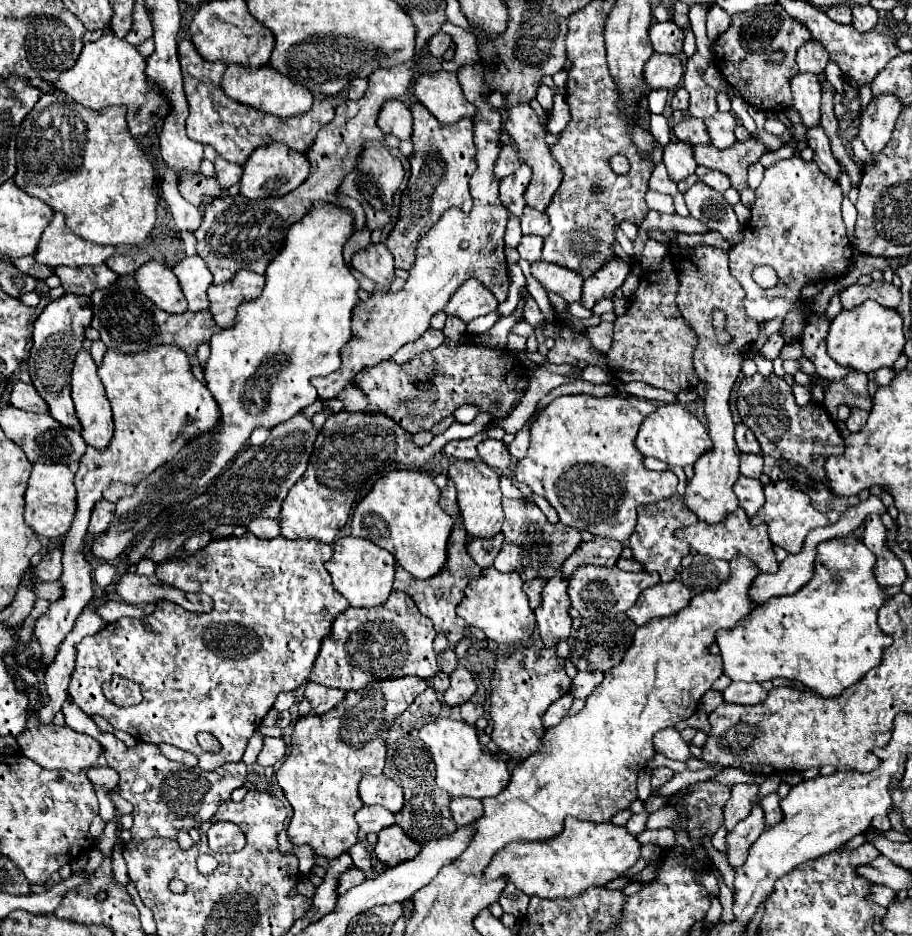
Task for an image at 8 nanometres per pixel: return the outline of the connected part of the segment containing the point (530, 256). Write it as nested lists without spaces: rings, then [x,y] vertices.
[[[524,235],[520,245],[516,247],[520,257],[526,259],[528,263],[536,263],[540,261],[540,253],[542,253],[542,239],[538,235]]]

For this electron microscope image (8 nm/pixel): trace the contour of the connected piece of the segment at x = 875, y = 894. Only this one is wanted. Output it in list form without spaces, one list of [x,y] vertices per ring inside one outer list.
[[[876,885],[876,889],[872,889],[872,893],[868,897],[870,897],[870,901],[874,901],[878,905],[888,907],[888,905],[892,905],[896,901],[896,891],[886,887],[886,885]]]

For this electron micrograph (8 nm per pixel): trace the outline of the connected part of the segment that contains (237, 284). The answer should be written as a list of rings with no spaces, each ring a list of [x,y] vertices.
[[[246,269],[236,273],[232,281],[226,281],[222,285],[210,285],[208,299],[210,299],[210,313],[214,315],[214,321],[220,327],[232,327],[238,315],[236,309],[240,301],[258,297],[262,287],[264,287],[264,275]]]

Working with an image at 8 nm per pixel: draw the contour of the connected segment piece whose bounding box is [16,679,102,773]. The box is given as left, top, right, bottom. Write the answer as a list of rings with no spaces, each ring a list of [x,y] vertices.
[[[16,679],[16,685],[28,693],[30,697],[30,717],[28,717],[28,727],[22,735],[18,735],[18,745],[22,749],[22,755],[26,755],[28,759],[32,759],[34,763],[38,763],[44,769],[68,769],[72,773],[80,773],[80,771],[88,771],[90,767],[94,767],[98,763],[98,757],[102,753],[102,745],[94,739],[88,737],[84,733],[76,733],[74,729],[70,729],[68,725],[64,727],[56,727],[56,725],[38,725],[36,717],[34,717],[34,703],[36,703],[36,695],[40,693],[40,689],[34,689],[26,683],[22,683],[20,679]]]

